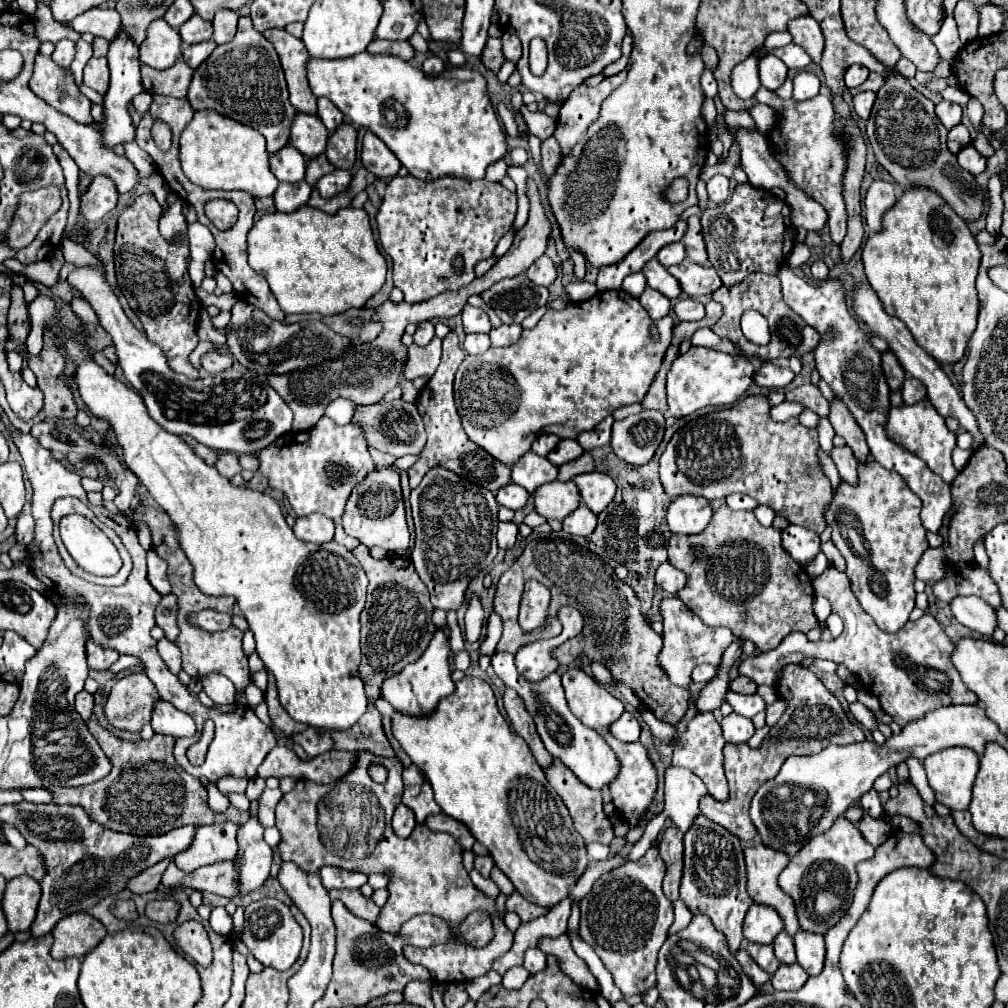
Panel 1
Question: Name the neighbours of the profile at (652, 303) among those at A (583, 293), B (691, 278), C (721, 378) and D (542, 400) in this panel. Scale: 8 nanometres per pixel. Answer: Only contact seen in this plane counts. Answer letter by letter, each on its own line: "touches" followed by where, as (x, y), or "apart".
A: apart
B: apart
C: apart
D: touches (643, 306)

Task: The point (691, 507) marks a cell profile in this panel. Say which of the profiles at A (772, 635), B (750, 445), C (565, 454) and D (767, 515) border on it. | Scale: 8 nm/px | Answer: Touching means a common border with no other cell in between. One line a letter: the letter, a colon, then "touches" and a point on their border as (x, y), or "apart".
A: touches (694, 533)
B: touches (693, 495)
C: apart
D: apart

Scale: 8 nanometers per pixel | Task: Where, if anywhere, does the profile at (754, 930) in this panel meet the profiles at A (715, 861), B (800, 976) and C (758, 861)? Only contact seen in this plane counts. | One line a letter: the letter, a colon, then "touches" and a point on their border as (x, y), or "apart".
A: touches (743, 922)
B: apart
C: touches (774, 910)

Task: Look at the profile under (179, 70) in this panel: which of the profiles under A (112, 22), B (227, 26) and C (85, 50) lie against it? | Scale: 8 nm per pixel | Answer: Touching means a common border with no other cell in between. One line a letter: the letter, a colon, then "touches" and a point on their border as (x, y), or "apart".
A: apart
B: apart
C: apart

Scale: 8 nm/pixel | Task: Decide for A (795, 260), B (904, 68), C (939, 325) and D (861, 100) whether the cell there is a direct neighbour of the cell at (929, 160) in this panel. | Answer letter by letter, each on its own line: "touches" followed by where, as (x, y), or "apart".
A: apart
B: touches (900, 74)
C: touches (942, 198)
D: touches (872, 105)

